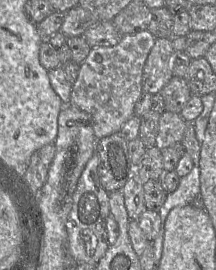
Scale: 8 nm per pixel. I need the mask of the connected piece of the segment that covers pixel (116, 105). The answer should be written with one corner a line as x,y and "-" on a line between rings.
149,30
126,34
115,46
91,48
86,59
80,64
78,77
72,84
69,105
91,117
96,139
119,133
122,126
135,115
135,104
143,93
143,68
155,40

